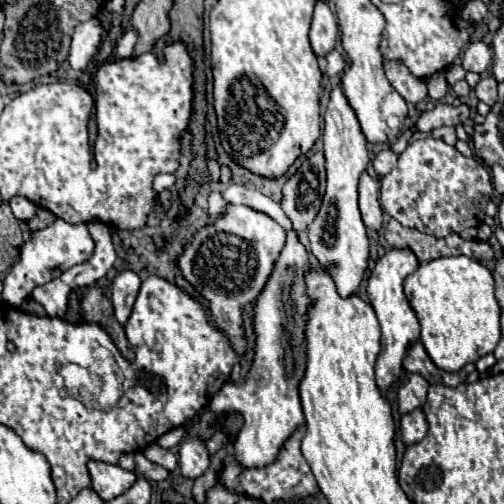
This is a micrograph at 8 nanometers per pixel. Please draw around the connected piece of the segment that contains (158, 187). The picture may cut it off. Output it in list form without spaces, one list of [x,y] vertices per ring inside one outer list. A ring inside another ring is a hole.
[[[157,175],[157,177],[153,179],[153,191],[155,191],[155,193],[161,193],[161,191],[169,189],[173,183],[175,183],[175,177],[173,177],[173,175]]]

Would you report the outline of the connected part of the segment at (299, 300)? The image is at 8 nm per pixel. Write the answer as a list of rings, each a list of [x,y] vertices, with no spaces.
[[[287,217],[285,231],[287,243],[275,263],[275,271],[271,273],[263,295],[259,295],[255,301],[253,321],[257,331],[257,347],[251,371],[243,387],[227,387],[224,391],[223,385],[209,402],[209,409],[215,413],[239,411],[245,419],[245,425],[239,431],[231,451],[243,469],[265,467],[273,463],[283,443],[295,433],[297,427],[305,423],[299,399],[299,379],[303,379],[307,365],[303,335],[303,311],[307,311],[307,295],[303,295],[303,271],[311,265],[311,261],[307,249],[301,245],[295,231],[291,231],[291,221]]]

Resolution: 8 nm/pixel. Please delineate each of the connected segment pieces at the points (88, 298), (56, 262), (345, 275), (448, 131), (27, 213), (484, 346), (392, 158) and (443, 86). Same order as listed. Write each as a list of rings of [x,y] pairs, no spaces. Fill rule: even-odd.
[[[93,287],[85,293],[83,301],[81,301],[81,309],[83,309],[83,321],[85,323],[99,323],[113,339],[113,343],[117,345],[117,349],[121,351],[121,355],[127,359],[127,361],[133,361],[135,355],[131,351],[131,345],[127,343],[127,337],[125,337],[125,331],[123,327],[115,321],[113,317],[113,307],[111,307],[111,301],[103,295],[103,291],[99,287]]]
[[[55,219],[53,225],[49,225],[41,231],[35,231],[31,235],[31,239],[27,243],[23,243],[19,261],[13,265],[13,269],[3,279],[3,303],[15,305],[15,307],[21,305],[35,287],[45,285],[47,281],[59,277],[65,269],[69,269],[73,265],[85,263],[93,255],[93,249],[95,249],[95,245],[93,245],[93,239],[91,239],[85,223],[73,225],[63,219]]]
[[[335,87],[331,91],[331,101],[323,121],[325,121],[323,143],[325,143],[325,167],[327,167],[327,191],[323,197],[323,205],[309,227],[309,241],[311,241],[311,253],[317,257],[319,265],[331,271],[339,295],[349,297],[357,293],[357,287],[363,279],[369,259],[369,239],[357,207],[359,177],[361,173],[367,171],[369,165],[367,141],[361,133],[355,111],[347,103],[341,87]]]
[[[439,127],[439,129],[431,131],[431,135],[433,135],[435,139],[445,141],[447,145],[455,145],[455,141],[457,141],[457,135],[455,135],[455,129],[453,129],[453,127]]]
[[[13,197],[13,199],[9,201],[9,205],[11,205],[11,209],[13,209],[13,215],[15,215],[19,221],[29,221],[29,219],[33,219],[35,213],[37,213],[37,207],[33,207],[33,203],[31,203],[29,199],[25,199],[25,197]]]
[[[459,255],[421,263],[419,269],[405,279],[405,295],[417,313],[421,343],[439,369],[459,371],[463,365],[493,353],[497,347],[501,339],[501,307],[495,299],[493,275],[479,261]]]
[[[391,149],[381,151],[381,153],[375,157],[375,161],[373,161],[373,167],[375,167],[375,171],[379,173],[379,177],[387,175],[387,173],[395,167],[397,159],[399,159],[399,155],[397,155],[397,153],[393,153]]]
[[[437,71],[431,77],[427,77],[427,89],[429,89],[429,97],[433,101],[439,101],[441,97],[445,97],[447,93],[447,81],[445,81],[445,71]]]

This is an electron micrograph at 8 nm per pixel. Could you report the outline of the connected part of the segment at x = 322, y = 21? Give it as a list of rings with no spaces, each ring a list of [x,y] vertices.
[[[317,1],[315,11],[313,11],[311,29],[309,29],[309,41],[311,41],[313,53],[315,55],[327,55],[329,51],[335,49],[337,37],[339,37],[337,17],[331,13],[327,3]]]

